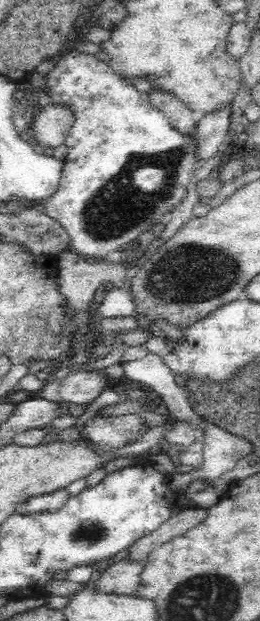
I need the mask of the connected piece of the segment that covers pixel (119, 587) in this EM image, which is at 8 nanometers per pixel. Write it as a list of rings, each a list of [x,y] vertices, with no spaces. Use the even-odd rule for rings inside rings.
[[[126,557],[112,563],[101,571],[102,576],[95,582],[95,588],[108,594],[135,595],[141,586],[141,574],[145,566],[146,558],[132,560]]]

